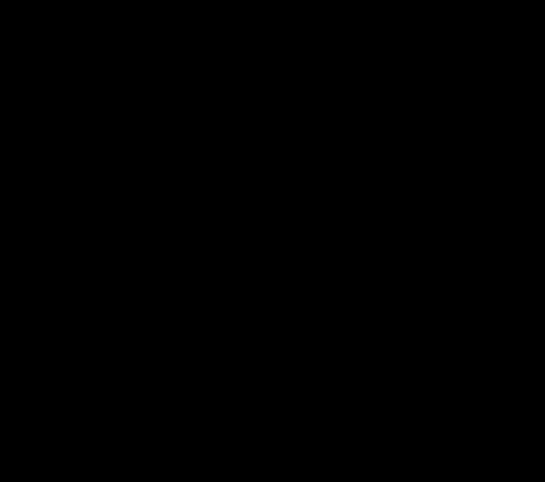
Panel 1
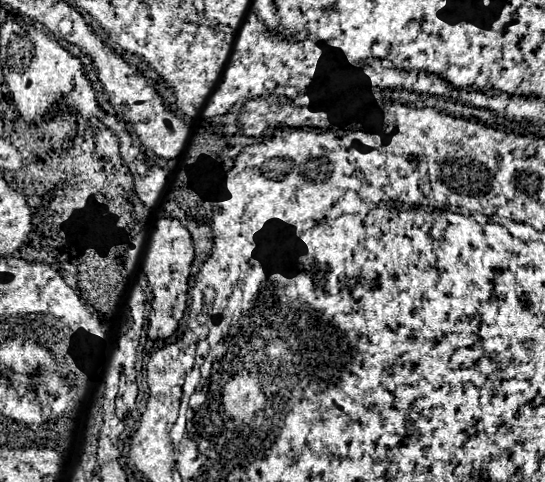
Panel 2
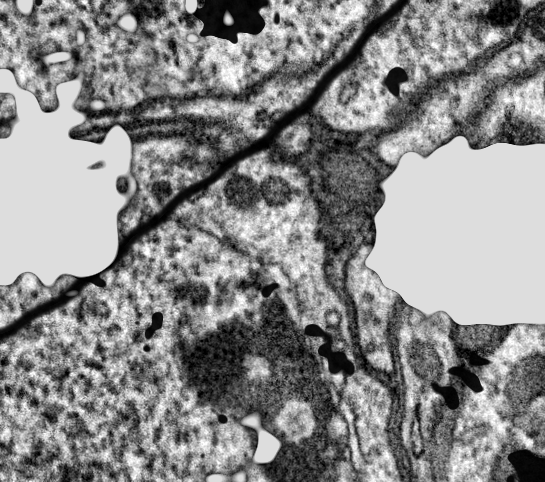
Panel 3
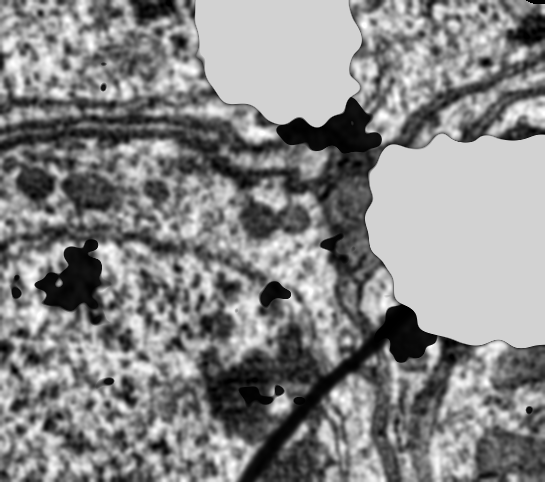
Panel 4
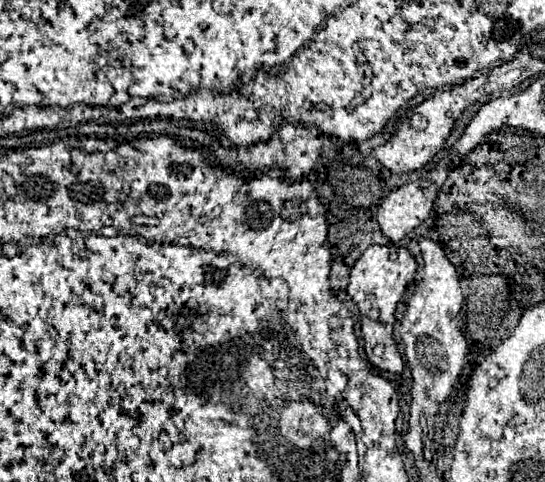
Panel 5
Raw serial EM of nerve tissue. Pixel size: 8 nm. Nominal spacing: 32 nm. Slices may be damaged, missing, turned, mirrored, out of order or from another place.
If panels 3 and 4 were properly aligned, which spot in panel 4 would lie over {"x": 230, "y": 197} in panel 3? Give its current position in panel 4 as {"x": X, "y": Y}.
{"x": 246, "y": 224}

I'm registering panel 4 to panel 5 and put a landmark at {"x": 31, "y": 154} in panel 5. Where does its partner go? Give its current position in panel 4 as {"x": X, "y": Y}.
{"x": 28, "y": 148}

